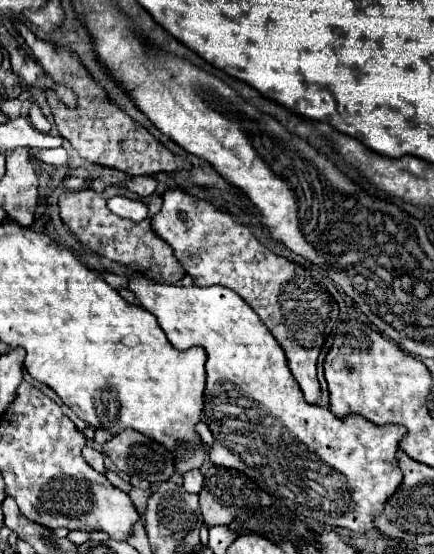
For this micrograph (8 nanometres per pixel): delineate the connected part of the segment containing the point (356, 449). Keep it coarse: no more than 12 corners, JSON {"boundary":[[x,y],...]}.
{"boundary":[[222,285],[128,287],[208,353],[214,465],[290,511],[376,529],[402,425],[306,403]]}

